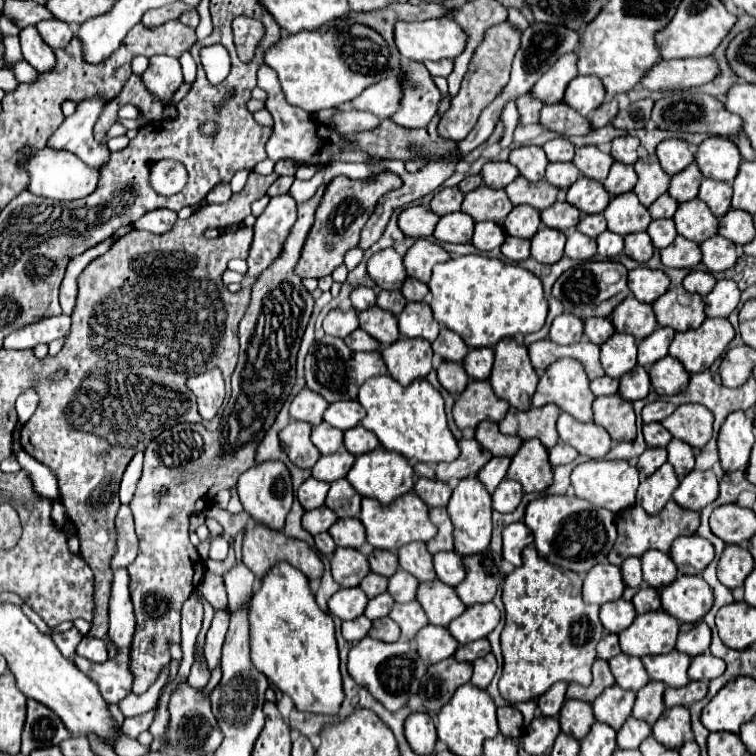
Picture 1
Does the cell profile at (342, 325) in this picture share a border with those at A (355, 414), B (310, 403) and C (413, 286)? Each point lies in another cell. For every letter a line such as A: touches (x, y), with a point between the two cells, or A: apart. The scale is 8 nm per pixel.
A: apart
B: apart
C: apart

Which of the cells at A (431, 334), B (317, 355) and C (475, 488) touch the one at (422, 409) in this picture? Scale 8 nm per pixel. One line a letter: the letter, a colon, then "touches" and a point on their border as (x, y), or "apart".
A: apart
B: touches (366, 380)
C: apart

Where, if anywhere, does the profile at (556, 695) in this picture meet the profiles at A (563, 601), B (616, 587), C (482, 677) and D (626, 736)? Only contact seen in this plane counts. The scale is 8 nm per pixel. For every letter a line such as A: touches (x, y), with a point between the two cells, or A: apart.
A: touches (551, 686)
B: apart
C: apart
D: apart

